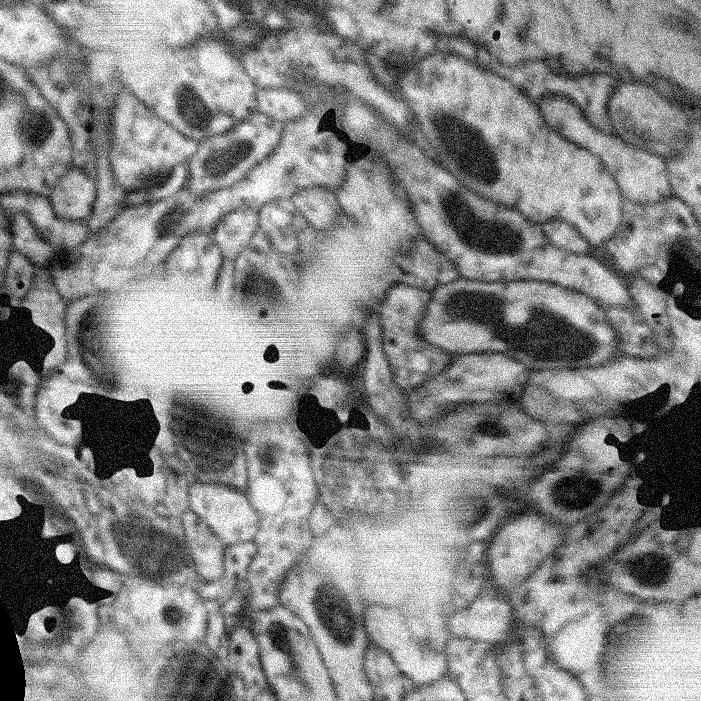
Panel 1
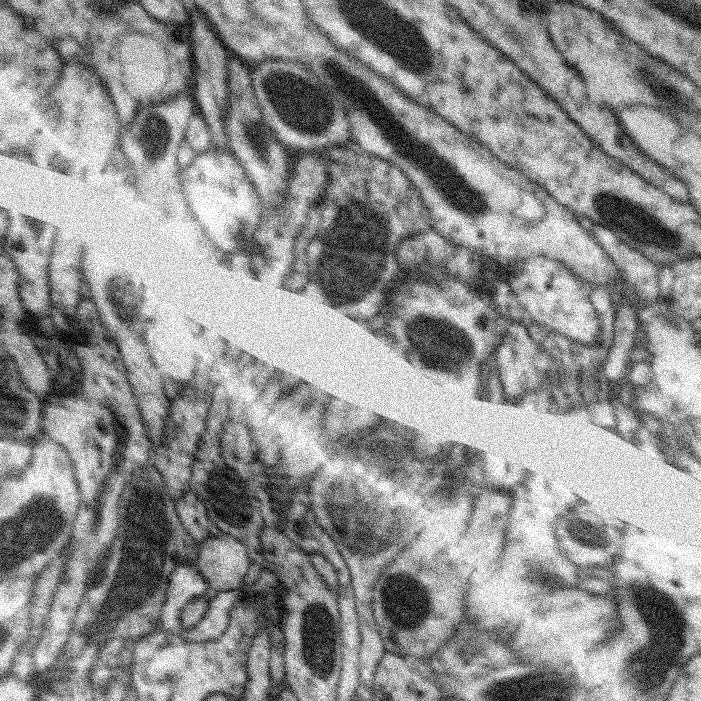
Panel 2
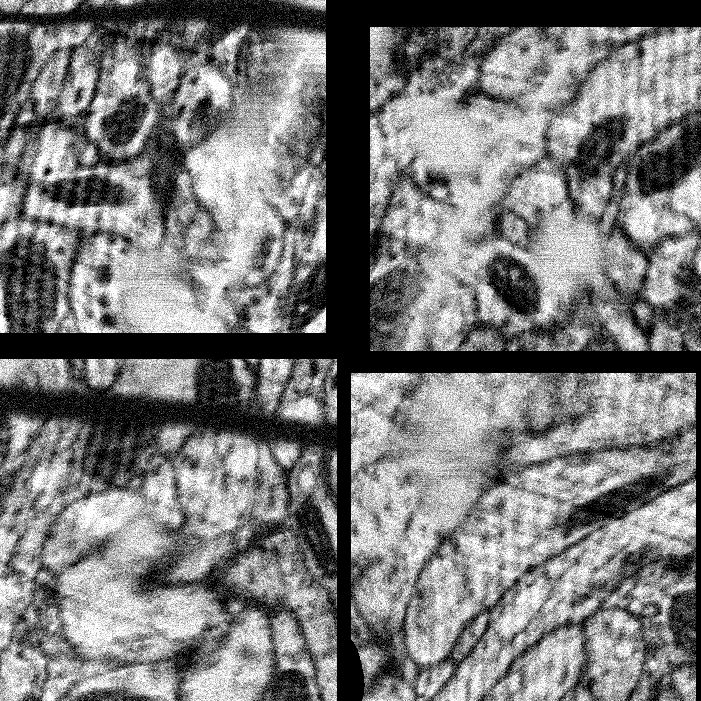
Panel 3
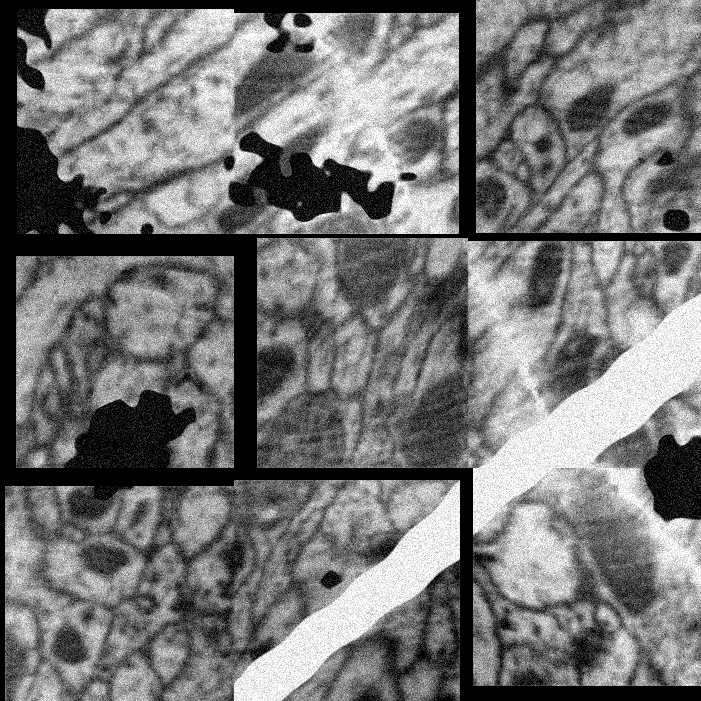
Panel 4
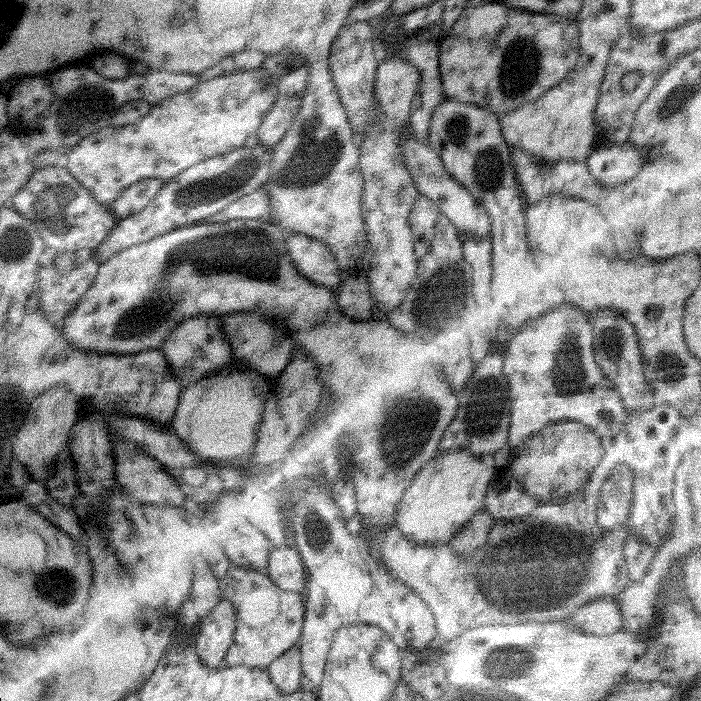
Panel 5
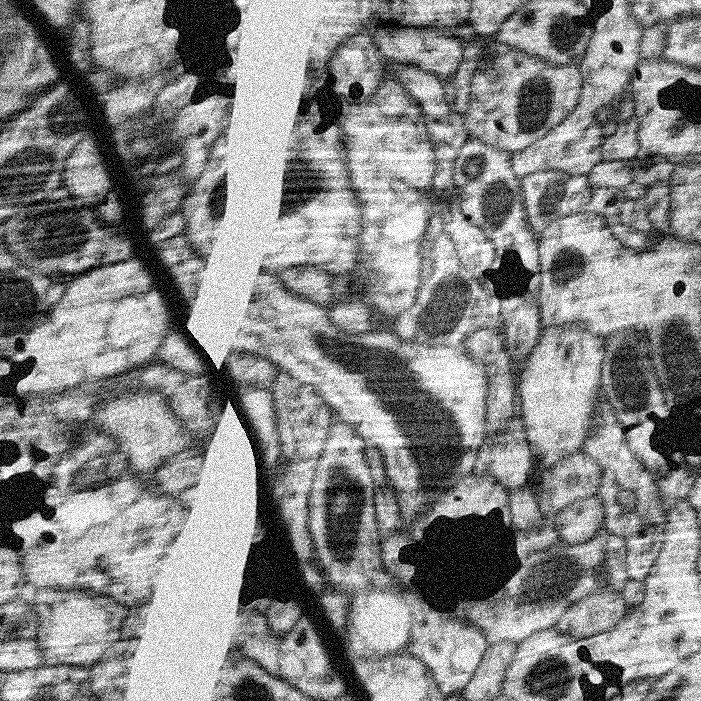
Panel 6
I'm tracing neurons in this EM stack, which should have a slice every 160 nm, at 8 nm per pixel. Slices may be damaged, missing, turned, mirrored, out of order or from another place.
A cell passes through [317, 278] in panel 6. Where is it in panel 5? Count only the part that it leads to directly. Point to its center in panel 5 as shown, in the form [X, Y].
[311, 257]

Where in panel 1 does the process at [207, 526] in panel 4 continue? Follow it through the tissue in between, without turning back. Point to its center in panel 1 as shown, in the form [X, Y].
[413, 639]

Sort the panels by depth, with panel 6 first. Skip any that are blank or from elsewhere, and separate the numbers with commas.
6, 5, 1, 3, 4, 2

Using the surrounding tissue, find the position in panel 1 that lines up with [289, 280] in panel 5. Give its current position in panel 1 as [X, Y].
[408, 328]

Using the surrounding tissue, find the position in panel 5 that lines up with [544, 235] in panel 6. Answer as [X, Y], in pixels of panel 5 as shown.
[542, 220]

